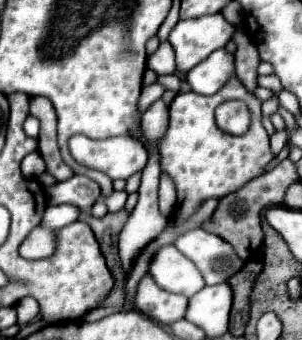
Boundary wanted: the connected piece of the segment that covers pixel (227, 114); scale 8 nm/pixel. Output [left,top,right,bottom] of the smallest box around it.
[215,101,249,135]

